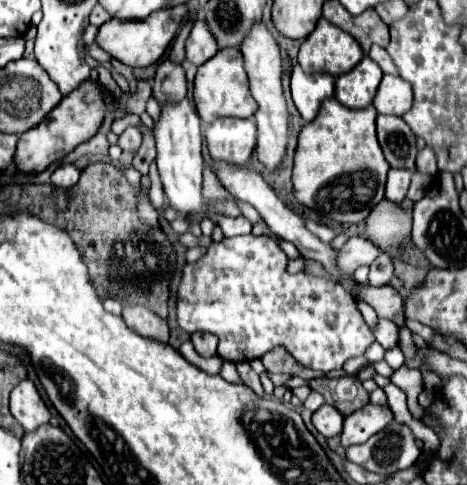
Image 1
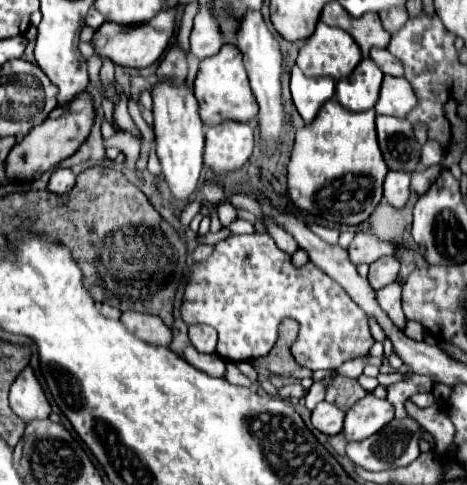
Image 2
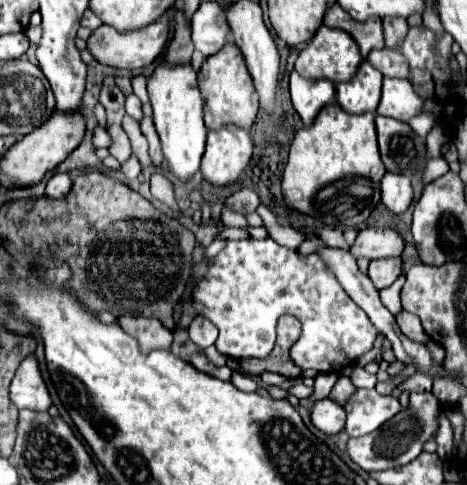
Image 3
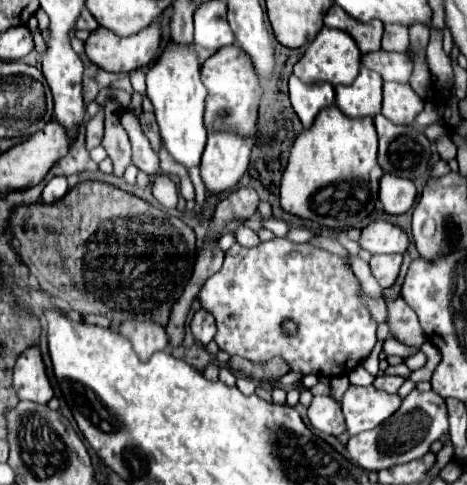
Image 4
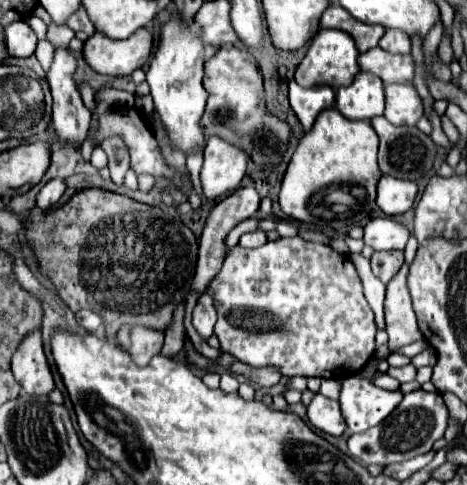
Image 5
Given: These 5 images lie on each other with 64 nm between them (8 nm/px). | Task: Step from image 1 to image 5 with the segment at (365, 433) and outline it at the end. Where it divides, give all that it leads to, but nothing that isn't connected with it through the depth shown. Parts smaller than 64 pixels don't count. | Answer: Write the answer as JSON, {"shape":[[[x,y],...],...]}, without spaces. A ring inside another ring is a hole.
{"shape":[[[348,376],[342,382],[342,414],[352,434],[366,432],[368,428],[380,424],[402,400],[402,392],[384,390],[374,386],[370,380],[358,376]]]}

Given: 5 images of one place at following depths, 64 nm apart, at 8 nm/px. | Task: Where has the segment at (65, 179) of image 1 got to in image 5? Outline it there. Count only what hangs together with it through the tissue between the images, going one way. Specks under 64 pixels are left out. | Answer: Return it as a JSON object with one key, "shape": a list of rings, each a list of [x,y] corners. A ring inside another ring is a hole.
{"shape":[[[56,178],[56,180],[50,180],[50,182],[44,184],[42,190],[38,192],[38,196],[36,196],[36,208],[38,208],[38,210],[48,210],[50,206],[54,206],[54,204],[62,198],[64,190],[66,190],[64,180],[58,180],[58,178]]]}

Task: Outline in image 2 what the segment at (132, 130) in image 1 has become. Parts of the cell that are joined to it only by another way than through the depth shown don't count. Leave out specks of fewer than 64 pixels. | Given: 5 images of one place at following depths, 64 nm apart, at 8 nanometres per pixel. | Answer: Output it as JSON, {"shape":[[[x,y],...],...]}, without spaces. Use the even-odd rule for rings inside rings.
{"shape":[[[116,132],[114,136],[102,138],[102,140],[104,140],[106,148],[118,148],[126,156],[126,162],[124,162],[126,170],[136,172],[136,160],[140,156],[140,142],[138,142],[138,138],[134,138],[128,132]]]}

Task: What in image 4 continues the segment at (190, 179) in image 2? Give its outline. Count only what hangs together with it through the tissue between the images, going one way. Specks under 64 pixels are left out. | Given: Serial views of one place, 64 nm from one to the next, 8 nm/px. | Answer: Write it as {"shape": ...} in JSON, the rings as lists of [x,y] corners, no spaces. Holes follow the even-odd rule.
{"shape":[[[168,42],[160,58],[146,72],[148,98],[154,104],[154,114],[160,126],[160,136],[172,154],[172,158],[186,168],[200,164],[206,146],[206,128],[202,124],[206,88],[200,82],[200,62],[194,44],[172,44]]]}

